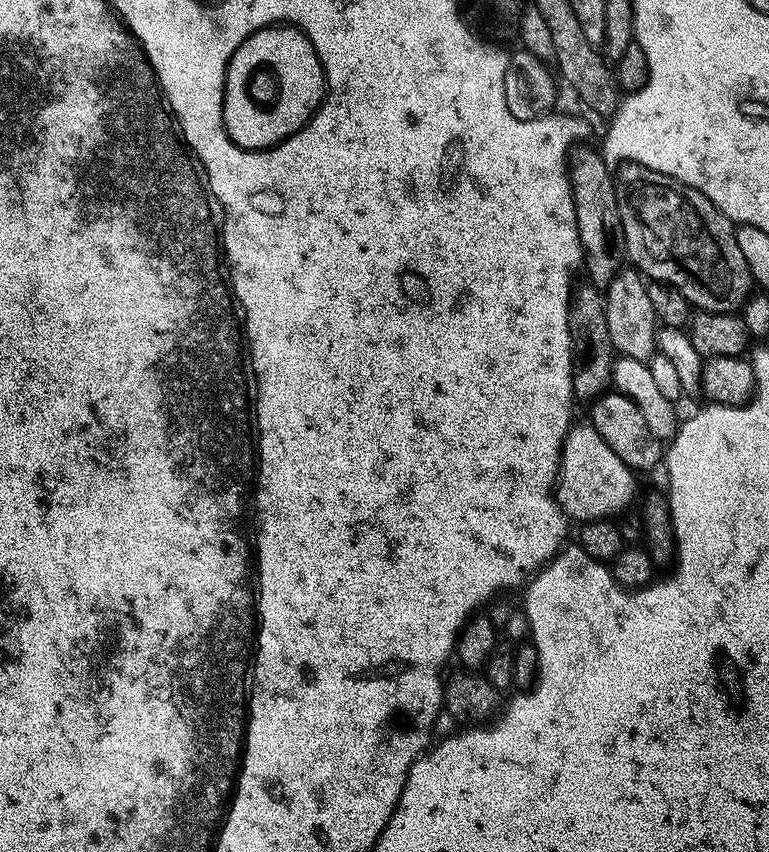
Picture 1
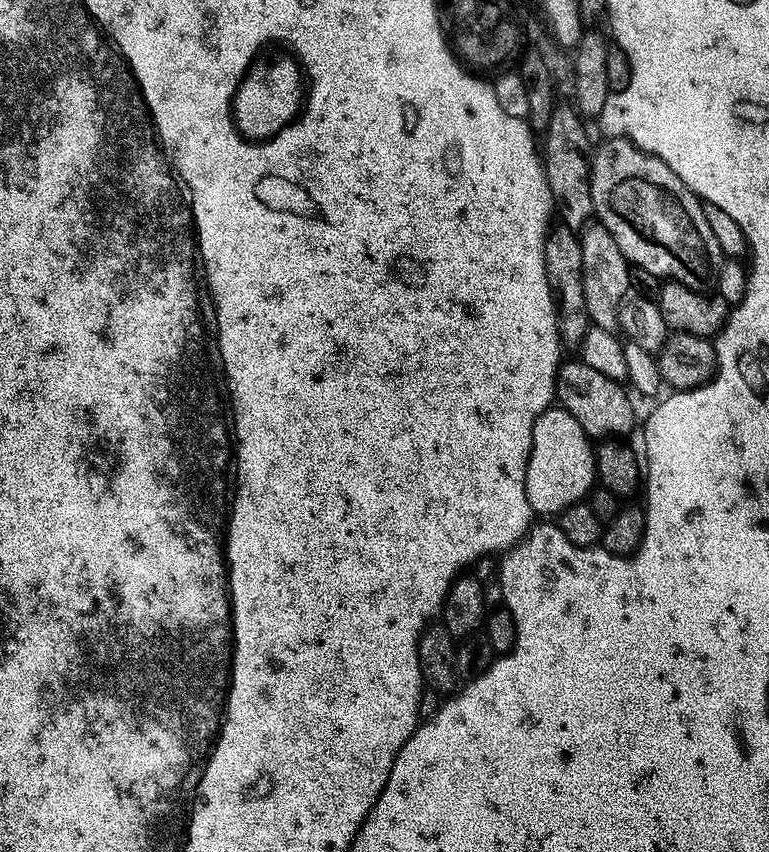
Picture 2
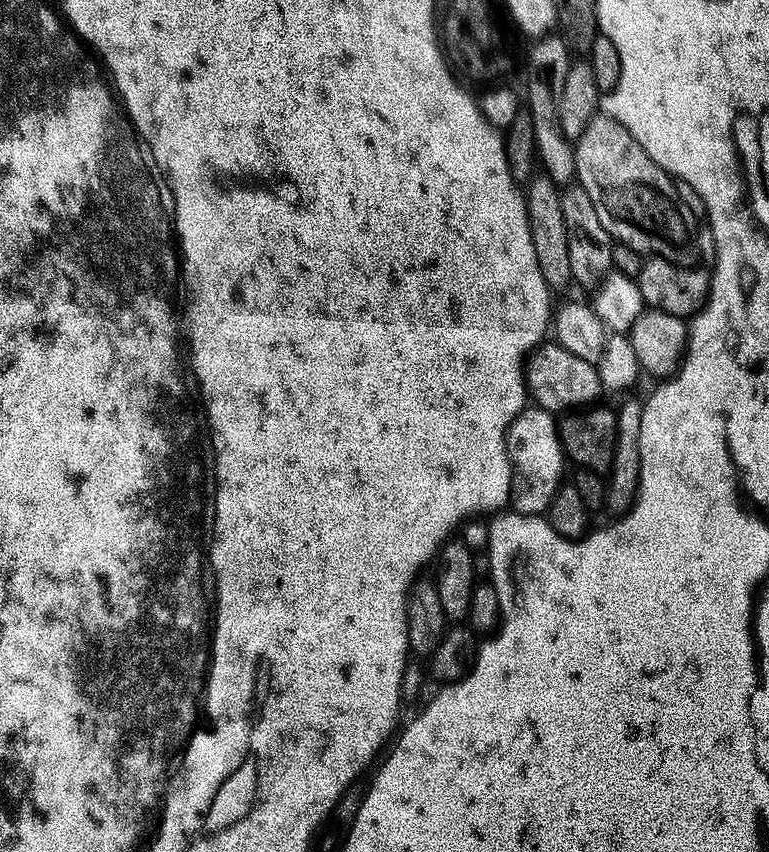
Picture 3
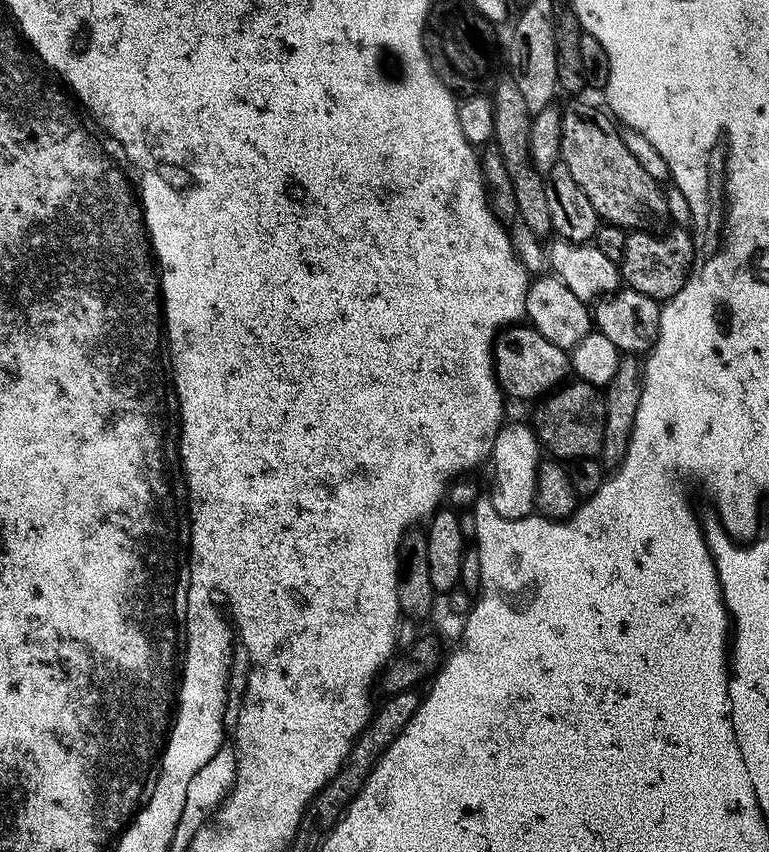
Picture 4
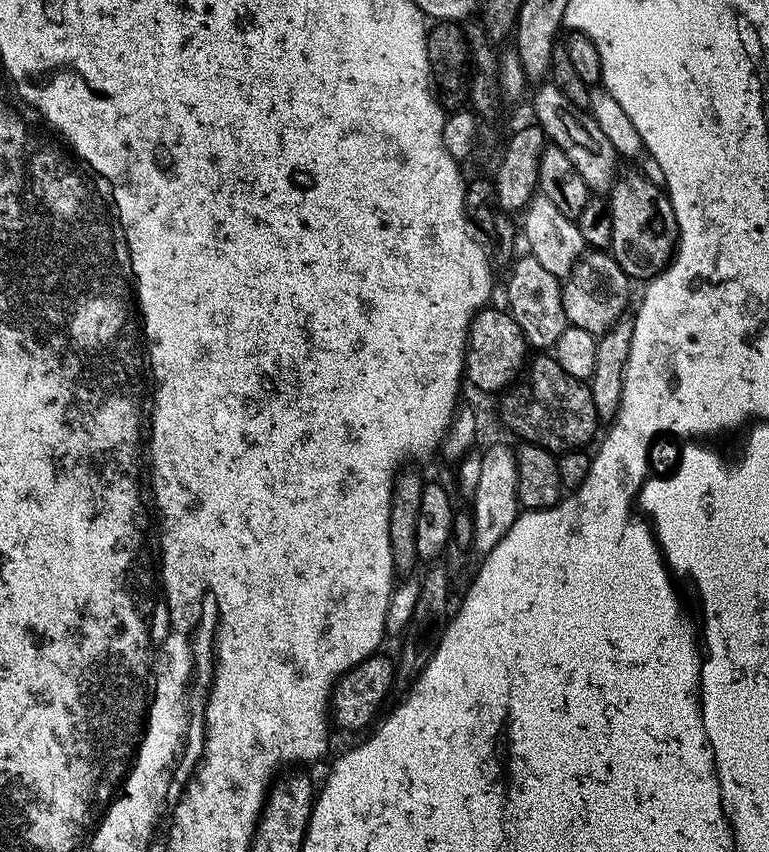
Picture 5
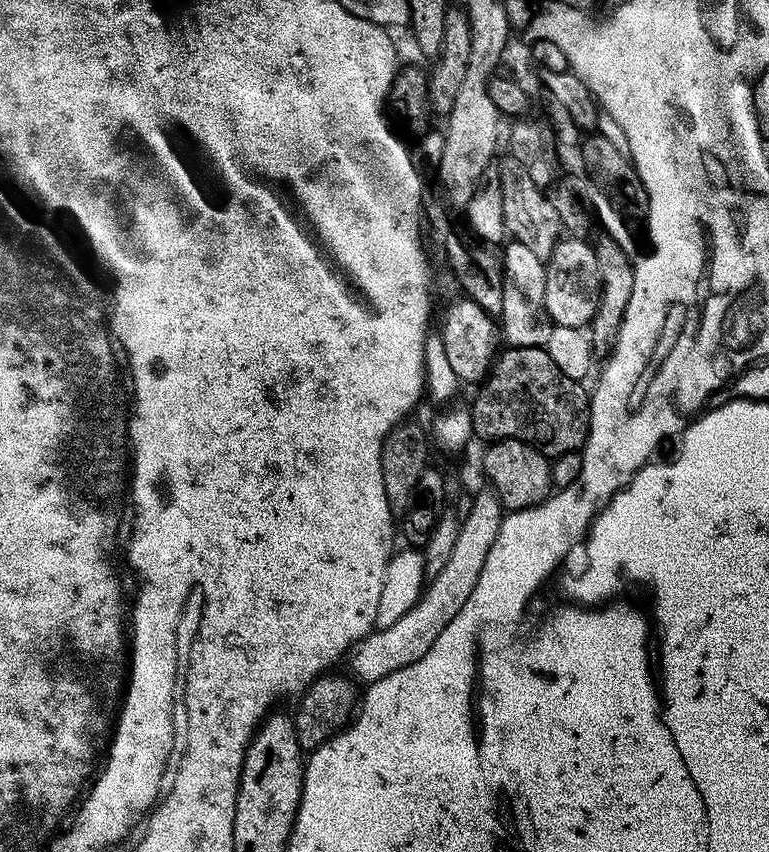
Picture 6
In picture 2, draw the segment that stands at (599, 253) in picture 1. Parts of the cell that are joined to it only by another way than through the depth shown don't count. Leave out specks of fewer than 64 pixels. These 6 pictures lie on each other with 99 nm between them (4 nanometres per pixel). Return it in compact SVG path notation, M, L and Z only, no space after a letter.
M557 103L552 110L548 131L542 136L542 159L544 173L552 191L552 199L562 219L563 227L583 230L594 216L592 207L592 174L588 148L588 132L580 112L571 103Z

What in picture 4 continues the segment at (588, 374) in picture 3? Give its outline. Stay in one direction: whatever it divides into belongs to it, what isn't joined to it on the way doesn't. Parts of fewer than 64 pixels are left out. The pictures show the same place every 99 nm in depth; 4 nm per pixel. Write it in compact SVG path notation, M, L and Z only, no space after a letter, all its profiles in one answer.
M533 326L505 328L494 341L492 362L500 387L516 400L535 401L559 388L570 376L569 353L544 338Z

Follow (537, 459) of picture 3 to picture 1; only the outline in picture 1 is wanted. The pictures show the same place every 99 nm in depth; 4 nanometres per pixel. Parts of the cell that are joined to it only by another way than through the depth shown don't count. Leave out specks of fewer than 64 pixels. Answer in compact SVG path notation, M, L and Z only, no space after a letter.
M576 422L568 429L564 449L560 452L560 470L554 489L556 501L565 516L576 522L619 517L633 507L635 478L633 469L626 467L622 458L602 442L602 434L598 434L591 422Z

